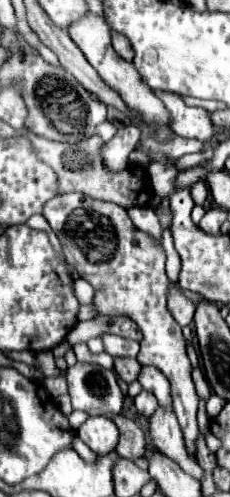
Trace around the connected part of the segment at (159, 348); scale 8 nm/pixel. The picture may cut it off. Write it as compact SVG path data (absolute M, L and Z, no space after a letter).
M82 193L56 195L44 205L42 215L50 223L52 231L58 235L66 259L76 267L78 275L94 287L92 305L96 313L108 317L126 315L142 331L144 339L140 343L138 361L142 365L158 367L168 377L172 385L174 413L182 427L188 455L194 457L198 439L198 395L190 377L192 367L186 355L182 329L166 307L166 289L170 285L170 279L164 271L166 255L160 241L136 229L134 223L128 219L124 207L116 203L96 201Z

